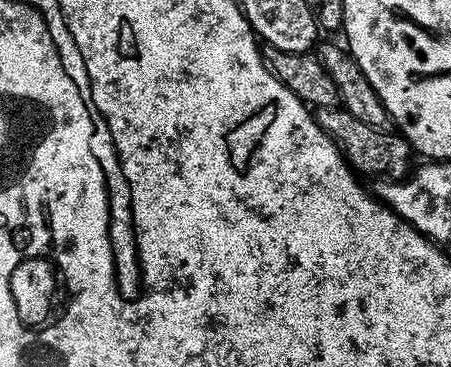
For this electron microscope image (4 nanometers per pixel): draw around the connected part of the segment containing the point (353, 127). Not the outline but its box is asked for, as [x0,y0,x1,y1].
[314,106,413,181]

